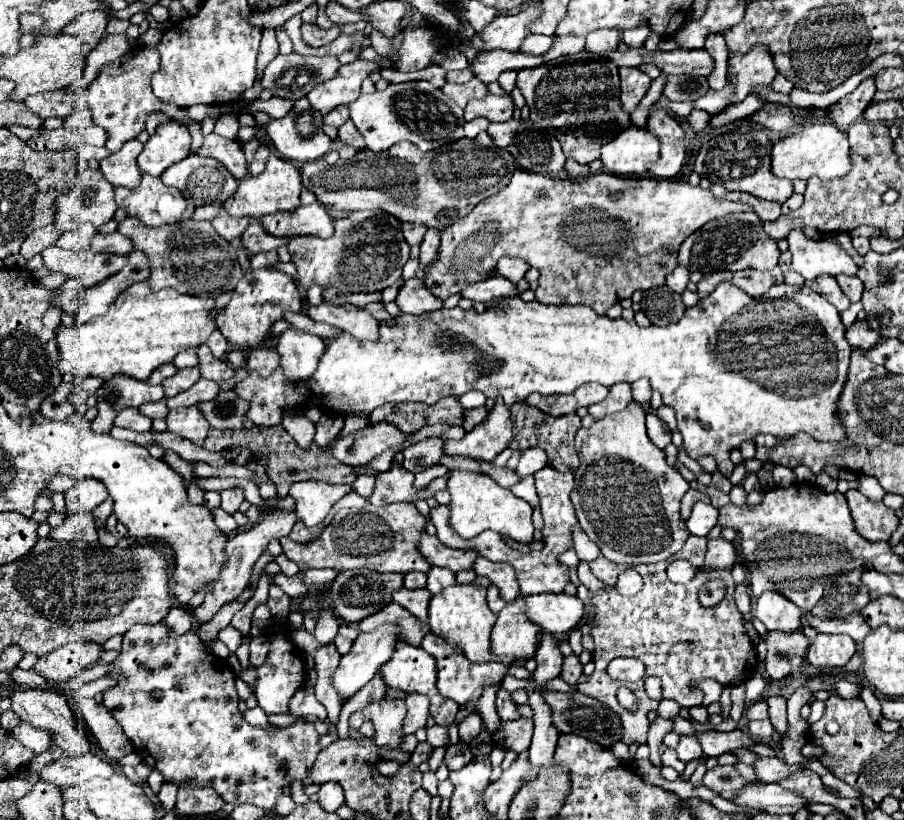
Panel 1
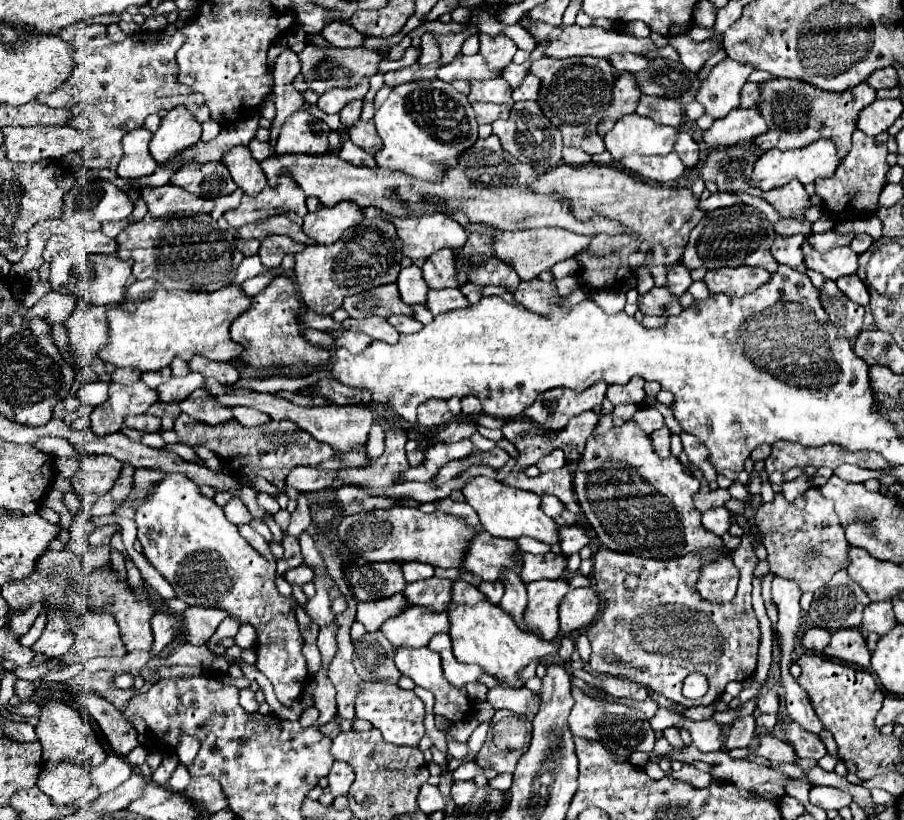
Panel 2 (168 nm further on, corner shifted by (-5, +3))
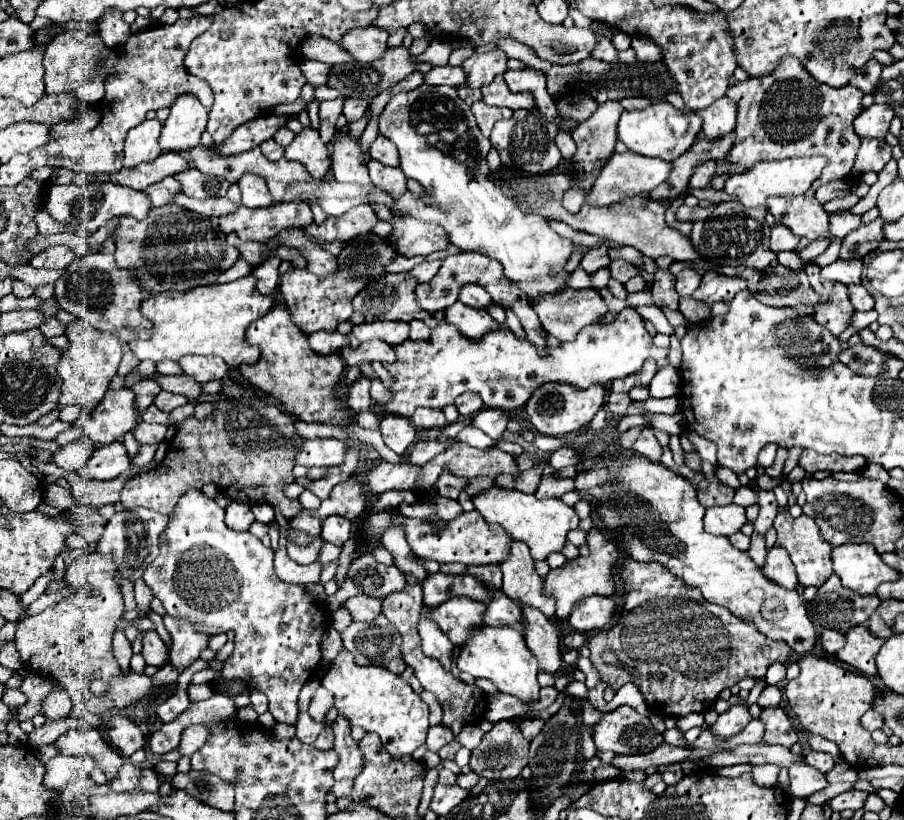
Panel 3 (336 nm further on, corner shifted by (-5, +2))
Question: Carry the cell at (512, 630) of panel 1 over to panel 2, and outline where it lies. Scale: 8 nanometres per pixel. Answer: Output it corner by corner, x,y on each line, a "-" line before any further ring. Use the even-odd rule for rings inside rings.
563,570
563,576
557,578
557,580
535,580
535,582
529,582
527,584
527,590
529,590
529,606
527,606
527,612
525,612
525,622
529,628
537,630
539,636
543,640
553,640
559,632
559,604
563,600
563,596
575,588
581,588
581,586
589,586
591,580
587,576
583,576
579,570
577,572
571,572
571,570

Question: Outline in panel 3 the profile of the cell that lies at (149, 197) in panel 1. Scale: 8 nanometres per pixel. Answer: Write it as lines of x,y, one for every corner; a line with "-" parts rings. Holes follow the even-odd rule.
177,193
171,203
183,207
183,209
189,209
189,211
195,211
195,213
201,213
201,215
209,215
209,217
221,217
221,215
227,215
227,213
233,213
237,209
235,203
231,203
227,197
211,197
211,199
193,199
193,197
187,197
185,193

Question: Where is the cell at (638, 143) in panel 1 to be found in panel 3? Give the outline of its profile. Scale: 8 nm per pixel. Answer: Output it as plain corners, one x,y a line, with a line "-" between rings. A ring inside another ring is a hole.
663,101
643,111
623,111
619,119
617,135
619,135
619,141
623,141
627,149
633,153
675,161
693,145
699,131
701,131
701,119
695,113
683,113
675,109
671,103

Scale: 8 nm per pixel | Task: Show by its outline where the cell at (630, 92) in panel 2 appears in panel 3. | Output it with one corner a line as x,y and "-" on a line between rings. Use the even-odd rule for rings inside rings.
607,101
607,103
599,105
599,109
597,109
587,121
583,121
583,123
573,131
573,141
575,141
575,145
577,145
577,153
575,153
575,157
573,157
571,163
575,165
581,183
575,185
571,191
565,193
563,205
565,205
567,211
579,211
579,207
585,203
587,189
593,185
595,177
597,177
599,171
601,171
603,161
615,153
617,121
619,121
619,115
621,115
621,113
623,113
623,107
621,107
619,101

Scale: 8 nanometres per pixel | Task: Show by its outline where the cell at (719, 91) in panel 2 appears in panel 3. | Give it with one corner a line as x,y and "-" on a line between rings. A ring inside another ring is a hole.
721,97
709,107
699,109
697,115
703,119
703,133
707,135
707,139
717,139
735,129
737,105
729,97

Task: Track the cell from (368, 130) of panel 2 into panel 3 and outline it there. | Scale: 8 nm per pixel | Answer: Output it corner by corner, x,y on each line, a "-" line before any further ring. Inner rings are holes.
381,133
369,145
369,155
371,155
371,159
381,161
383,165
389,165
389,167
397,167
397,163
399,163
399,155
395,153
395,145
387,137
383,137

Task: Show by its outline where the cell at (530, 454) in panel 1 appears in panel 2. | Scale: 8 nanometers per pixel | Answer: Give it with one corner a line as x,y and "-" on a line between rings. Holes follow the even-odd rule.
553,450
549,456
545,456
543,460
537,462
537,468
541,472
549,472
549,470
557,470
557,468
563,468
565,464
565,456
563,456
563,450

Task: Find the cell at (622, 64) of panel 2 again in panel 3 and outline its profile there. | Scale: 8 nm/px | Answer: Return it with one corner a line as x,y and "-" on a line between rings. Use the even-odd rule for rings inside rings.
597,35
597,37
599,37
599,45
595,45
595,49
593,49
591,55
597,57
597,59
601,59
601,61
605,61
605,63
619,63
619,59
617,59
619,51
615,49
615,45
609,39
601,37
601,35

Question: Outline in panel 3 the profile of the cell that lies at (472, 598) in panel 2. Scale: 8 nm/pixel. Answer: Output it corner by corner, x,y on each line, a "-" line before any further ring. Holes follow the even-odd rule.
495,591
491,595
491,601
487,603
487,611
483,613
483,623
487,623
487,625
511,625
523,633
521,619
523,619
523,615
519,613
519,607
503,591

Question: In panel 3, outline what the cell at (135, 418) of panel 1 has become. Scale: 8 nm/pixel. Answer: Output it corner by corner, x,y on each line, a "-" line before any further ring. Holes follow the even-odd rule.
141,421
141,423
133,429
133,435
135,435
135,439
137,439
141,445
145,445
145,443
161,443
163,437
165,437
165,431
167,431
165,425
151,425
151,423

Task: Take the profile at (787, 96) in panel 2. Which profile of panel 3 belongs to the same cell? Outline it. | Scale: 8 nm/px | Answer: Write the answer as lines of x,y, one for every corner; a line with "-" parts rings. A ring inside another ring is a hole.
785,57
775,73
765,77
749,77
743,83
735,83
725,93
737,103
737,127
735,145
729,153
729,161
751,169
757,161
825,155
827,167
821,177
811,185
807,197
813,197
819,185
843,179
851,173
861,139
853,129
853,119
863,111
863,91
853,85
841,89
815,81
795,57

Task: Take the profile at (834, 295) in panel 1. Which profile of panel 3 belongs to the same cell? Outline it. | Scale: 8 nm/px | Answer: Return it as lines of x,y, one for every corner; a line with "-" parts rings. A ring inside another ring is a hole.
781,252
777,254
778,263
784,267
795,271
795,273
803,273
805,271
805,263
799,259
796,252

